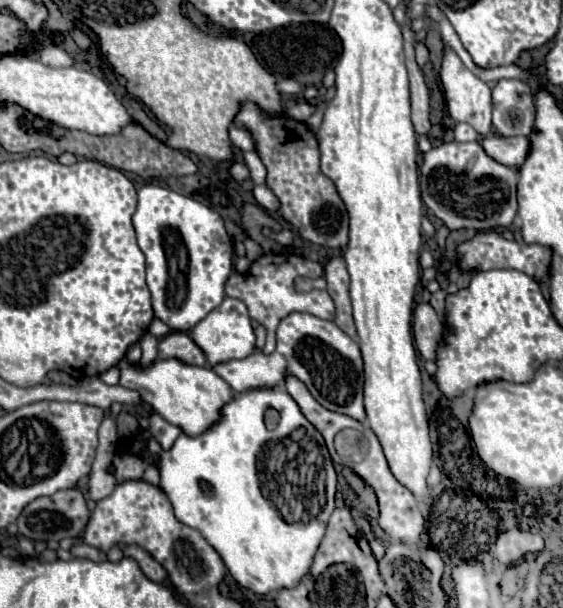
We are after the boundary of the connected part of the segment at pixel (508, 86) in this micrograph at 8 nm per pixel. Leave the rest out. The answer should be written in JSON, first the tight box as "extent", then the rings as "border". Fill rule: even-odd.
{"extent":[493,79,535,137],"border":[[[501,79],[493,87],[493,127],[503,137],[529,135],[535,121],[531,87],[519,79]]]}

